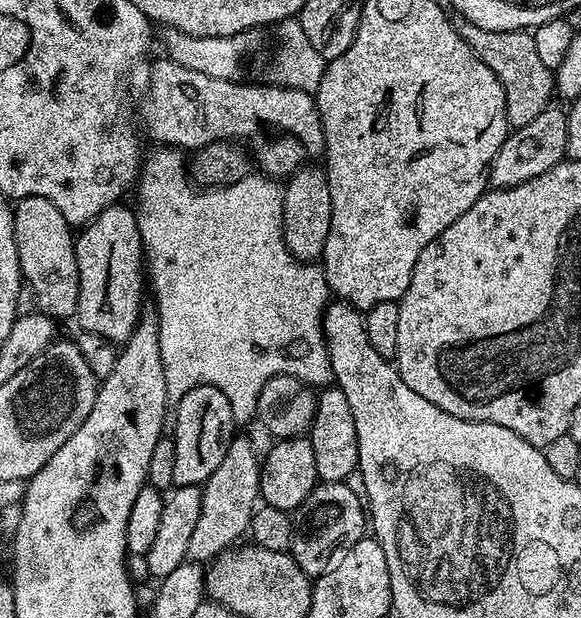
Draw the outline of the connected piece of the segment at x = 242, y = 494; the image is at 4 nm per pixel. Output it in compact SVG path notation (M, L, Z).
M233 438L232 444L226 449L226 457L222 457L218 469L210 473L207 483L202 487L202 513L198 517L198 526L194 528L194 533L190 537L190 549L188 550L188 559L191 562L201 565L229 550L240 538L249 534L252 525L252 515L255 513L260 499L260 464L261 456L256 456L256 451L252 448L252 443L248 439Z

